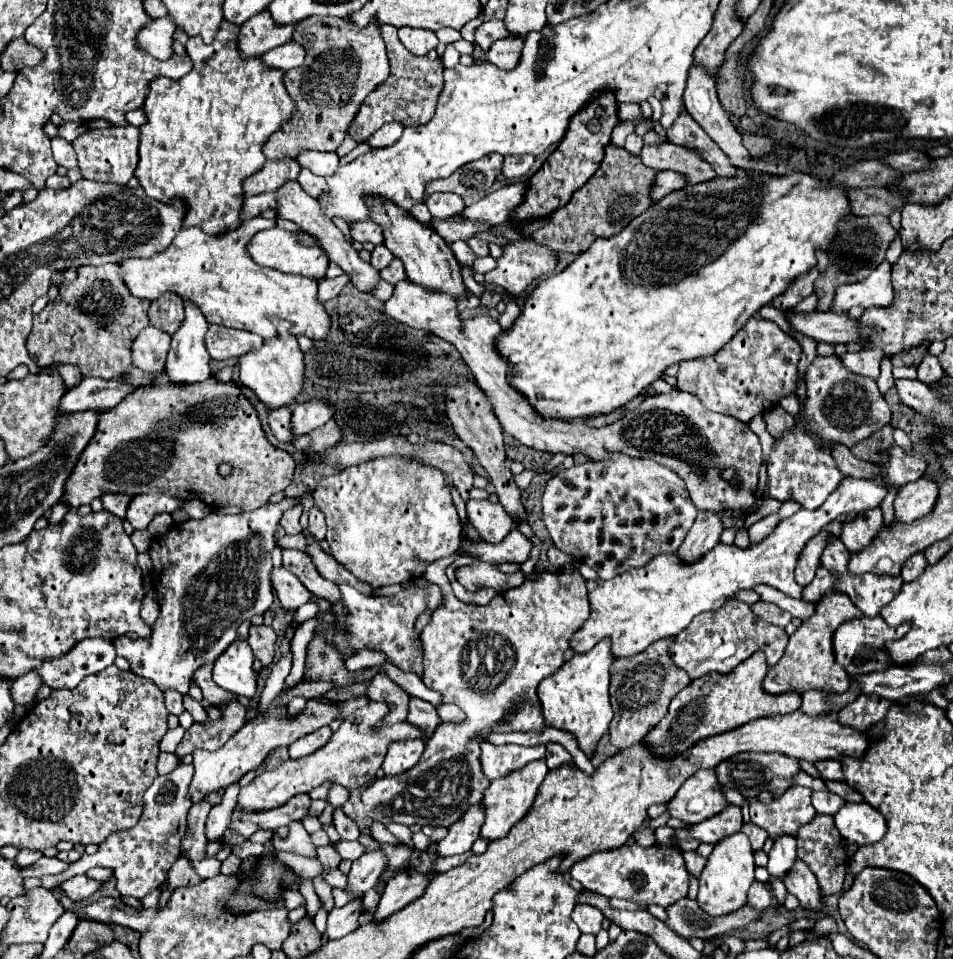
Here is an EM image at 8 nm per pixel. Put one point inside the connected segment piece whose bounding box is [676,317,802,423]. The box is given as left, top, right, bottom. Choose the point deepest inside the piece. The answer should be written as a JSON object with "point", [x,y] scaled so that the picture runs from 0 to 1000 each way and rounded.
{"point":[795,383]}

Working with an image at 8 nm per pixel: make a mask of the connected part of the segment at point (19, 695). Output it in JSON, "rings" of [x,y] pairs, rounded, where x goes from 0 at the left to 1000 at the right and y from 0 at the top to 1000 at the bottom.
{"rings":[[[31,700],[31,702],[23,704],[23,706],[19,706],[15,716],[13,716],[15,733],[27,733],[29,735],[44,714],[46,714],[46,710],[42,712],[42,706],[38,706],[38,700]]]}

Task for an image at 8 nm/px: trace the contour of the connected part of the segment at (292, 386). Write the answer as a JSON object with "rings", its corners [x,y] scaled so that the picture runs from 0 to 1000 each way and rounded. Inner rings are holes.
{"rings":[[[285,333],[292,346],[292,353],[283,353],[275,364],[262,366],[252,372],[252,399],[269,408],[271,416],[279,420],[283,426],[292,426],[296,422],[304,422],[315,408],[319,406],[321,381],[319,368],[313,362],[311,351],[306,349],[307,338],[297,333]]]}

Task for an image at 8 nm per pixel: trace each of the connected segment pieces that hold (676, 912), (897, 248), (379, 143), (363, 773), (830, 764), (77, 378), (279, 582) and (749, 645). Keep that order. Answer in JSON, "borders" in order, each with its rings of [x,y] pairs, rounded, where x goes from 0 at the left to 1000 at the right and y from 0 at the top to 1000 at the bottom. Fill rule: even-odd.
{"borders":[[[[718,935],[718,940],[709,940],[703,946],[699,946],[699,965],[709,971],[714,977],[751,977],[751,975],[762,975],[770,969],[783,967],[787,960],[797,958],[797,952],[785,944],[776,946],[772,952],[760,954],[760,956],[747,956],[739,952],[732,944],[730,937]]],[[[943,244],[939,247],[939,249],[934,254],[931,264],[930,271],[938,276],[941,274],[945,264],[948,263],[946,253]]],[[[409,126],[407,130],[401,130],[401,132],[386,145],[386,149],[388,149],[392,155],[397,155],[397,153],[407,153],[407,151],[411,151],[411,149],[416,149],[416,147],[420,145],[422,137],[424,137],[424,130],[420,130],[418,126]]],[[[388,733],[384,737],[378,737],[357,756],[357,760],[348,766],[348,771],[336,783],[325,785],[323,789],[317,789],[315,794],[302,791],[294,800],[271,808],[260,821],[254,821],[250,829],[250,844],[256,848],[290,844],[290,842],[296,842],[302,833],[306,833],[313,827],[325,827],[340,814],[350,814],[355,819],[361,819],[363,823],[380,821],[388,810],[395,808],[397,800],[403,794],[405,781],[411,773],[445,769],[445,764],[441,764],[437,756],[428,756],[426,752],[420,756],[403,756],[403,760],[395,760],[395,754],[403,752],[403,743],[407,743],[407,735]]],[[[873,791],[873,794],[856,794],[854,796],[858,806],[863,808],[863,812],[875,812],[875,814],[886,814],[884,802],[881,802],[881,794]]],[[[56,380],[48,385],[60,386],[66,393],[70,406],[78,405],[86,397],[86,392],[82,383],[70,380]]],[[[298,591],[285,593],[285,612],[290,614],[290,620],[300,637],[311,637],[327,625],[327,618],[317,610],[317,606]]],[[[764,627],[751,639],[737,639],[737,643],[739,643],[739,648],[726,648],[722,652],[722,656],[711,660],[709,673],[705,675],[707,691],[711,696],[716,696],[718,700],[722,700],[722,704],[726,708],[743,704],[747,700],[764,702],[795,677],[800,677],[804,681],[806,693],[812,693],[821,685],[821,681],[827,673],[827,662],[821,654],[802,650],[781,629]]]]}

